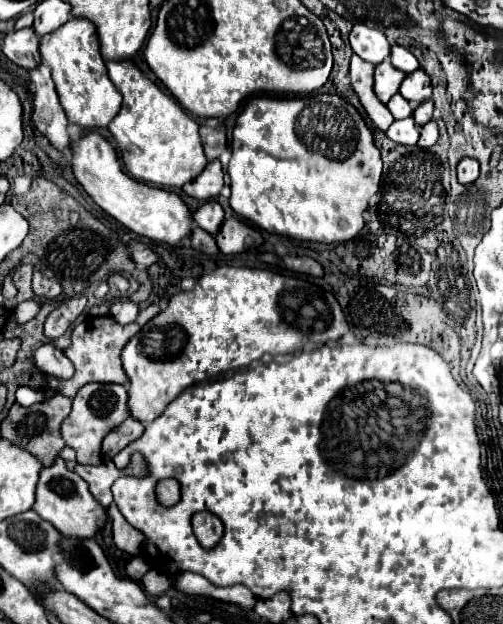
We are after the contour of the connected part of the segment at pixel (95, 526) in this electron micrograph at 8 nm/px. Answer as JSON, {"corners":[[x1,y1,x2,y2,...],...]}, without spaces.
{"corners":[[57,457,51,467,41,469,39,483,35,489,33,511,41,519,49,521,61,535,83,537,83,539,93,537,105,525,105,519,107,519,105,507,99,507,99,503,95,503,93,495,89,493,87,483,83,483,83,479,79,479,77,473,67,469,61,457]]}

